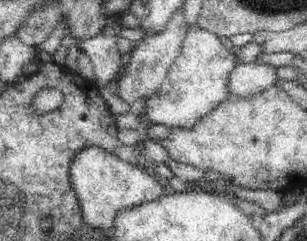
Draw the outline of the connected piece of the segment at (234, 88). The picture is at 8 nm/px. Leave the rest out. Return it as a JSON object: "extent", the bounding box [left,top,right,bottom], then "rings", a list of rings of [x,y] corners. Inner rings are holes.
{"extent":[228,61,278,99],"rings":[[[240,61],[234,66],[228,79],[229,96],[242,99],[252,97],[274,85],[276,79],[278,79],[276,70],[269,64],[260,65]]]}

